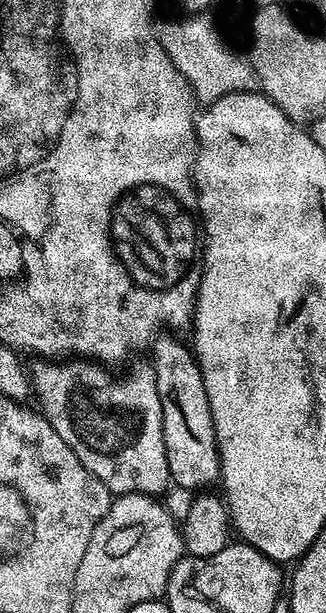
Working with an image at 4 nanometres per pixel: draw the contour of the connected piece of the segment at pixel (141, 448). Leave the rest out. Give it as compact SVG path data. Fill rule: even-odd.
M80 357L73 358L71 361L36 361L33 363L36 364L31 364L30 367L32 390L35 398L40 398L41 408L39 407L39 410L42 412L44 420L54 429L54 433L58 433L58 437L62 437L62 441L66 441L66 445L70 445L70 449L74 449L74 457L78 457L78 461L82 461L82 465L86 465L88 472L94 477L98 477L98 481L102 481L102 485L106 485L106 489L111 491L113 496L163 496L163 491L170 487L170 480L168 477L168 462L166 461L166 445L162 433L162 401L158 397L158 385L154 381L154 369L151 362L136 363L125 375L111 375L108 372L111 370L107 366L95 361L85 361Z

